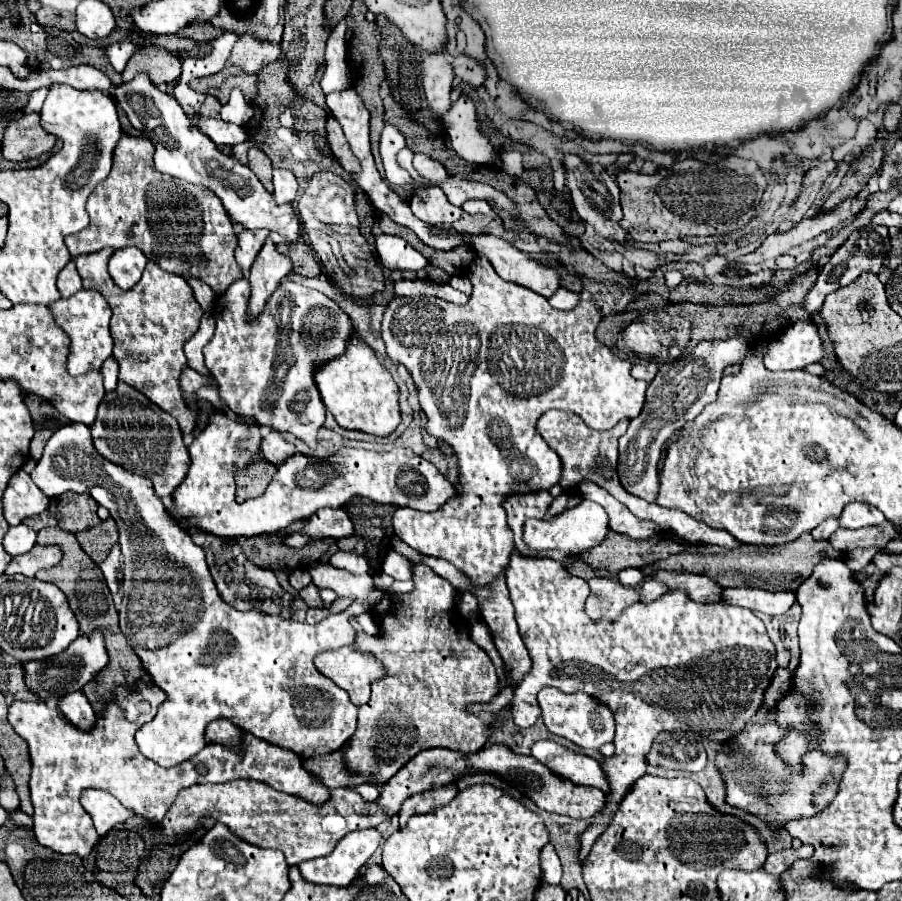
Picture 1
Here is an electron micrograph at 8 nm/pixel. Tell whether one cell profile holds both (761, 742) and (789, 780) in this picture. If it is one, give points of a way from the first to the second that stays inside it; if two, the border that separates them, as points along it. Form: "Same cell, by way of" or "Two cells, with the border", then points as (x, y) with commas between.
Same cell, by way of (772, 765)

